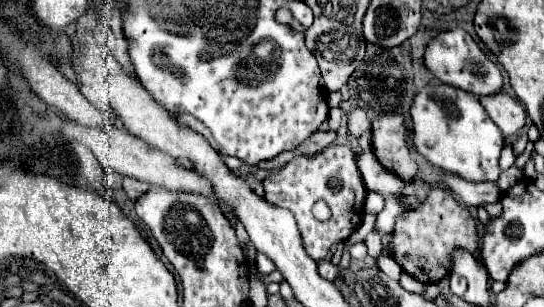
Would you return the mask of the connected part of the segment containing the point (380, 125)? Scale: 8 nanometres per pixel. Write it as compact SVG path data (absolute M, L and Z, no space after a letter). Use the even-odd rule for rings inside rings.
M385 113L373 119L371 131L371 145L379 163L405 183L419 179L419 165L409 153L411 143L407 137L403 113Z

